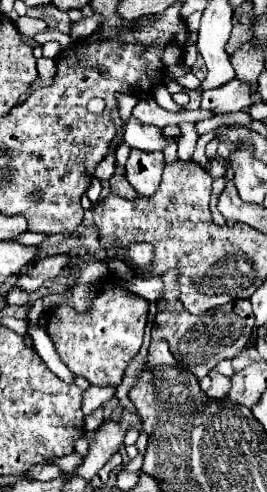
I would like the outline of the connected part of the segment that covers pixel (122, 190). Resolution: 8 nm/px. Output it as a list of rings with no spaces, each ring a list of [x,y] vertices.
[[[117,166],[117,168],[115,168],[115,174],[111,176],[109,184],[111,184],[111,192],[117,194],[117,196],[121,196],[121,198],[125,198],[125,200],[137,198],[137,192],[131,188],[131,184],[129,184],[127,178],[125,178],[125,168],[123,168],[123,166]]]

